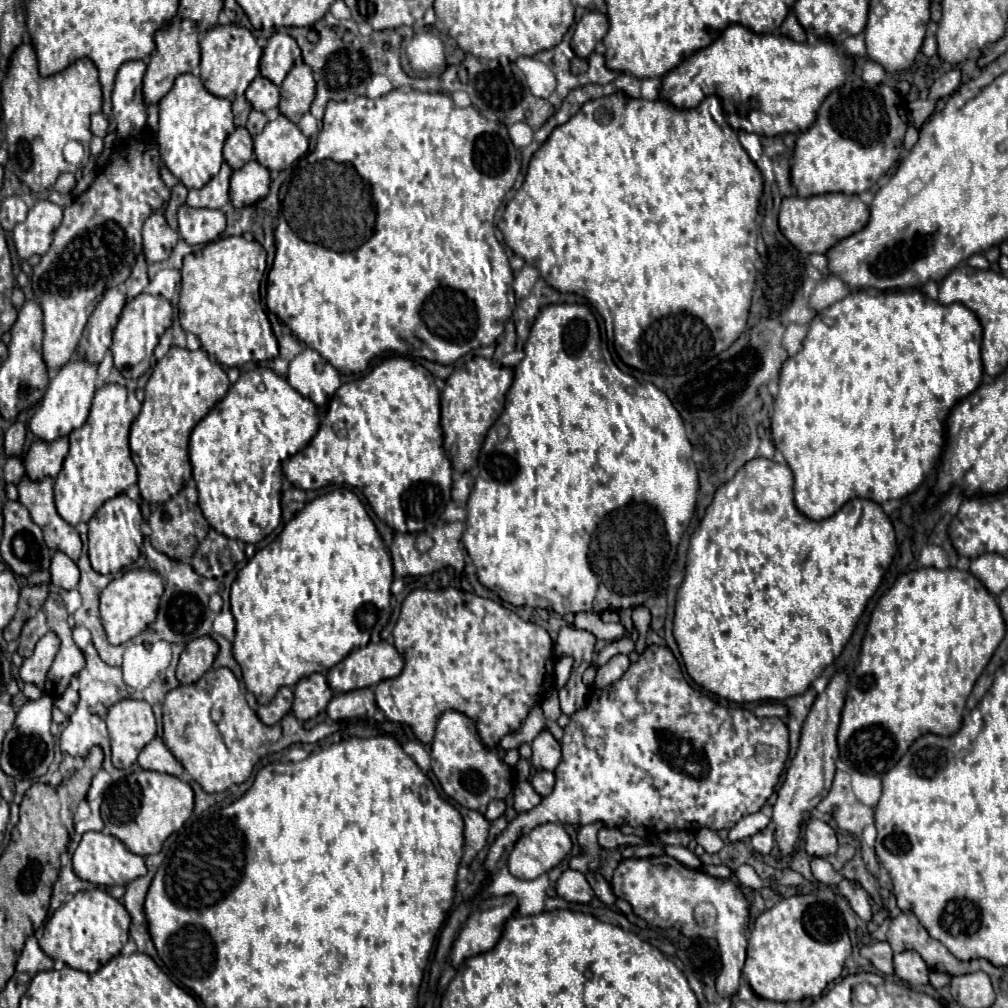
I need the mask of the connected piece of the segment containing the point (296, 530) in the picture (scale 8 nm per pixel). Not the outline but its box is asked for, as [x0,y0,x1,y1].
[230,490,392,704]

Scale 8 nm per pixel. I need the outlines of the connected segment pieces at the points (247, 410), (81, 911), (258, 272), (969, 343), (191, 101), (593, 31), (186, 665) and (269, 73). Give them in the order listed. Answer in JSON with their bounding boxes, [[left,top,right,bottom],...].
[[190,368,318,544],[40,888,130,972],[178,236,279,368],[772,290,982,520],[158,74,236,188],[572,12,608,58],[176,636,218,684],[260,32,301,86]]

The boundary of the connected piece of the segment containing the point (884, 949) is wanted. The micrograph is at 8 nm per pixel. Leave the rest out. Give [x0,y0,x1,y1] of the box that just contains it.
[860,942,892,974]

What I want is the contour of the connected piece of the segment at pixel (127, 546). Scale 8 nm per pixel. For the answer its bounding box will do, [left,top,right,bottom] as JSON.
[88,494,142,574]

